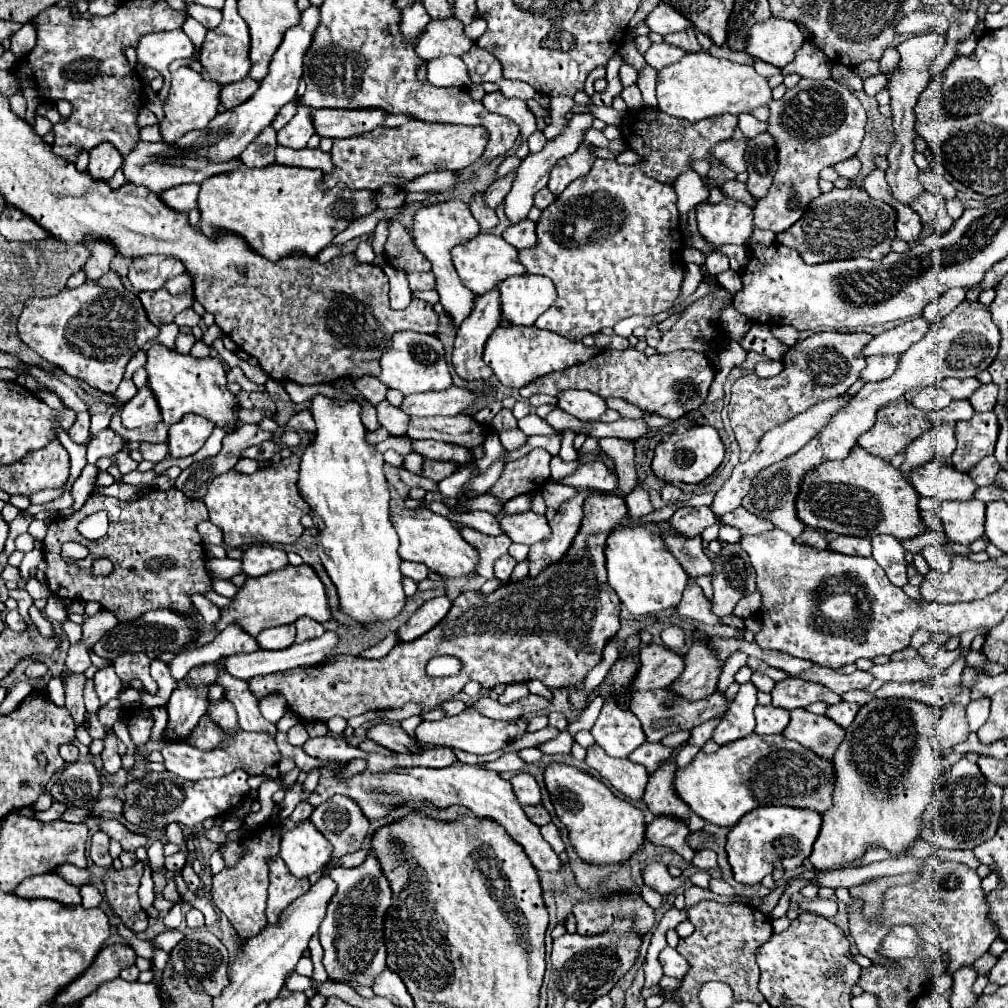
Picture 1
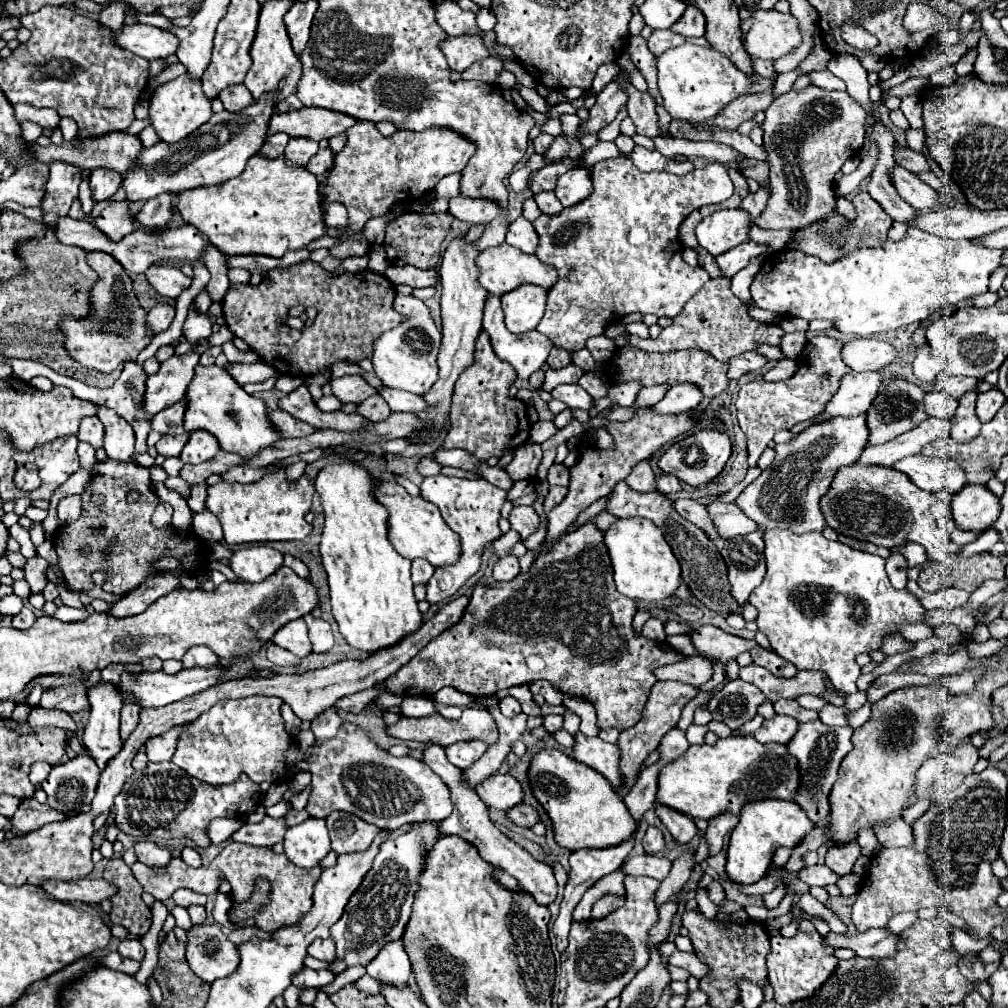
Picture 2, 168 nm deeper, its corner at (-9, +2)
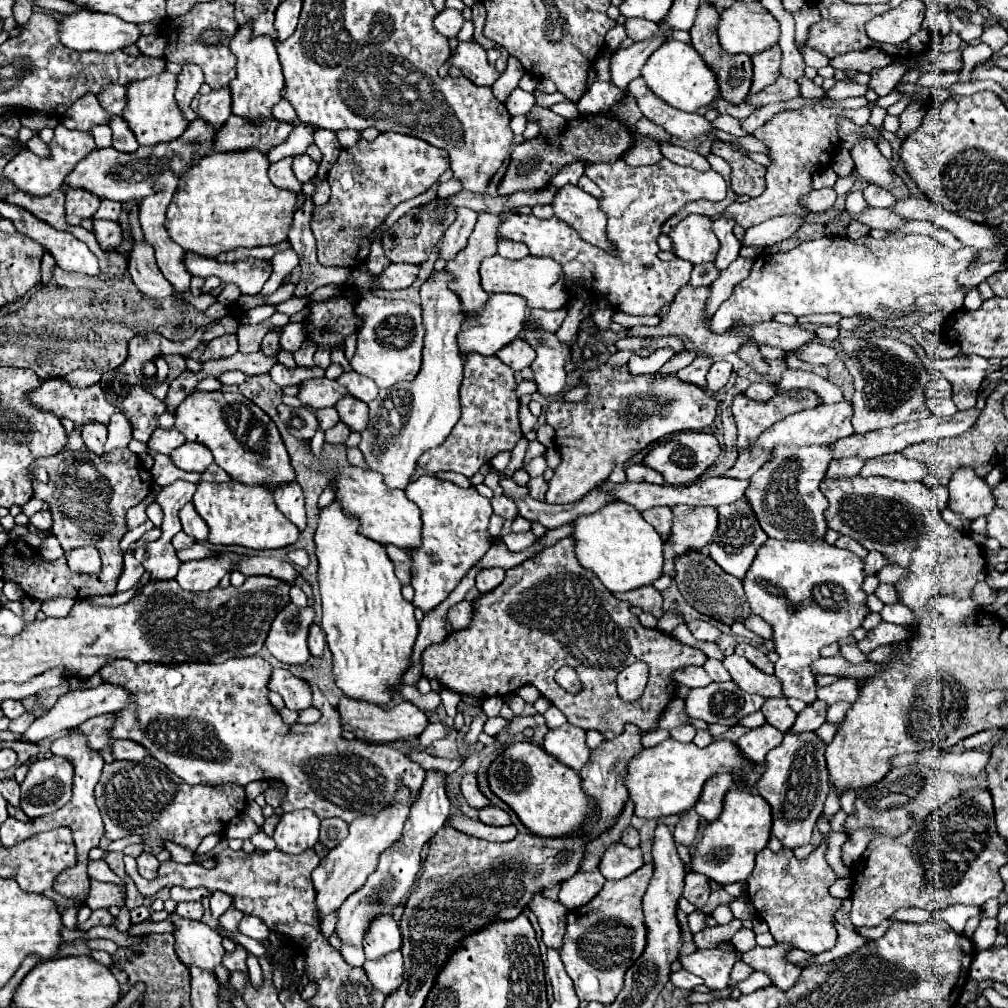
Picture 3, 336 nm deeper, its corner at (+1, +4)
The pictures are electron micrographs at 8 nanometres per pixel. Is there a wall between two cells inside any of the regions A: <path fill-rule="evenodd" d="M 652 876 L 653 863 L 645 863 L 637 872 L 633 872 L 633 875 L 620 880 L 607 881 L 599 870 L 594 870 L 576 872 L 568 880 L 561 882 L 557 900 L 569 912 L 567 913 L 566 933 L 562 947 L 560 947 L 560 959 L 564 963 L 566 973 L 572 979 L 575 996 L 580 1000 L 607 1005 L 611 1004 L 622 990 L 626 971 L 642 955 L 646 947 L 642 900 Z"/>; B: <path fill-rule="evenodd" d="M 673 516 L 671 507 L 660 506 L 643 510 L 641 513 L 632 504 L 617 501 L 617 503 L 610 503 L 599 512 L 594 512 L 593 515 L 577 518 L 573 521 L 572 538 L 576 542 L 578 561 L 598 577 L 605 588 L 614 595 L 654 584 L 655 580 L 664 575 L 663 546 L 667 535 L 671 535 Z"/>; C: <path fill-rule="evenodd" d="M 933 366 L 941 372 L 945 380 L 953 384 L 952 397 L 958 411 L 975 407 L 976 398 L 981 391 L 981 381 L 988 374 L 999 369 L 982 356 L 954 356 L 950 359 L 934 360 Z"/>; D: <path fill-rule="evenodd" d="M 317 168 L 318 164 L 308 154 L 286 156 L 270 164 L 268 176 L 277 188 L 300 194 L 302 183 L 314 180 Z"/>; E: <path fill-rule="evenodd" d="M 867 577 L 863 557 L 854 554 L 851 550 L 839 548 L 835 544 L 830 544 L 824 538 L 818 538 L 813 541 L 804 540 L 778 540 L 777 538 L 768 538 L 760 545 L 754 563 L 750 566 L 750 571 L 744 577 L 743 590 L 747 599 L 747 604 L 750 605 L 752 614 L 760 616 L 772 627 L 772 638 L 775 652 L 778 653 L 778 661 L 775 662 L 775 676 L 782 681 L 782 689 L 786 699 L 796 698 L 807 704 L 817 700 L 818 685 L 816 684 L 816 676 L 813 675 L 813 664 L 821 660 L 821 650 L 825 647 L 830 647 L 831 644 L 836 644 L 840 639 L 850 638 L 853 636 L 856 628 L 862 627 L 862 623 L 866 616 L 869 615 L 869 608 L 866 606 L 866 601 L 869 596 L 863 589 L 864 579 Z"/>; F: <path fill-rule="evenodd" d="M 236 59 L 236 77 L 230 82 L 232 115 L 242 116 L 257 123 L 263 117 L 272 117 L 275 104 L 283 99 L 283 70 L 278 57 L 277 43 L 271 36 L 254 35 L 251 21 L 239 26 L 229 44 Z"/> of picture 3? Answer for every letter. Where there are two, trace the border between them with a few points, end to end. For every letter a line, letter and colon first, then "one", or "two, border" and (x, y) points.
A: two, border (607, 881), (593, 898), (583, 905), (569, 910)
B: two, border (642, 513), (641, 515), (655, 531), (665, 539)
C: one
D: two, border (294, 157), (291, 169), (293, 175), (301, 183)
E: one
F: one

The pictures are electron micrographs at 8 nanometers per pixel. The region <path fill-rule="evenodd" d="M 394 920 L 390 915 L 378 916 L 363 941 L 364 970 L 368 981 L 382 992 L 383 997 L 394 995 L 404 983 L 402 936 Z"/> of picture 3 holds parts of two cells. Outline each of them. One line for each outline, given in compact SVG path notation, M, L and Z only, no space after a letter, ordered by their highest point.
M381 915L374 919L363 941L366 961L380 960L391 952L401 950L401 931L394 920L390 915Z
M401 950L391 952L380 960L367 960L363 964L368 981L376 990L382 992L383 997L394 995L404 983L404 957Z

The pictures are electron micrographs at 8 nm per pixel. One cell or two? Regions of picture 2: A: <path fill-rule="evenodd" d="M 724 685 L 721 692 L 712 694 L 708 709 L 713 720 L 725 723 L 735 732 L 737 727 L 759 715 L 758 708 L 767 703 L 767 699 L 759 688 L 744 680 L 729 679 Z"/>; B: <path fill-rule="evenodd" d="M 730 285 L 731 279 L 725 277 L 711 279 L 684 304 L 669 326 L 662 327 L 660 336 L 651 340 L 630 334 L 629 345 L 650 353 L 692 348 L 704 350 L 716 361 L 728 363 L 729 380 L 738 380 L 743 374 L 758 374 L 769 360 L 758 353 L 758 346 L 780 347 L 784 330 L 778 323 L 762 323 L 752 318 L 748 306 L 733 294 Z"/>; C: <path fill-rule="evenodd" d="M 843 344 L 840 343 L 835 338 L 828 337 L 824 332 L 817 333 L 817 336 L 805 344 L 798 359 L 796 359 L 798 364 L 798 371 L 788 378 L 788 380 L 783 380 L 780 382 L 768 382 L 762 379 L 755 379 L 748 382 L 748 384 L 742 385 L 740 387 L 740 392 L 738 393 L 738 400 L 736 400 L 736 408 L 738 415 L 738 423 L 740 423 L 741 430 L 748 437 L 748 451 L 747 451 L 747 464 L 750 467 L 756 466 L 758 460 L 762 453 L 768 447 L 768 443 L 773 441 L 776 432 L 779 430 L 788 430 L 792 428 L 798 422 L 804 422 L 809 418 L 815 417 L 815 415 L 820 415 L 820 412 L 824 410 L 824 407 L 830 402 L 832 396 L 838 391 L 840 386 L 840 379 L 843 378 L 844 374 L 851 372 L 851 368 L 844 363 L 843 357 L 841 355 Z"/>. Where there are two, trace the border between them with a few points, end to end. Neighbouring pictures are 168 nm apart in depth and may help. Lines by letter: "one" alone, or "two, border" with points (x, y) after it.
A: one
B: two, border (756, 351), (744, 351), (726, 362)
C: one

